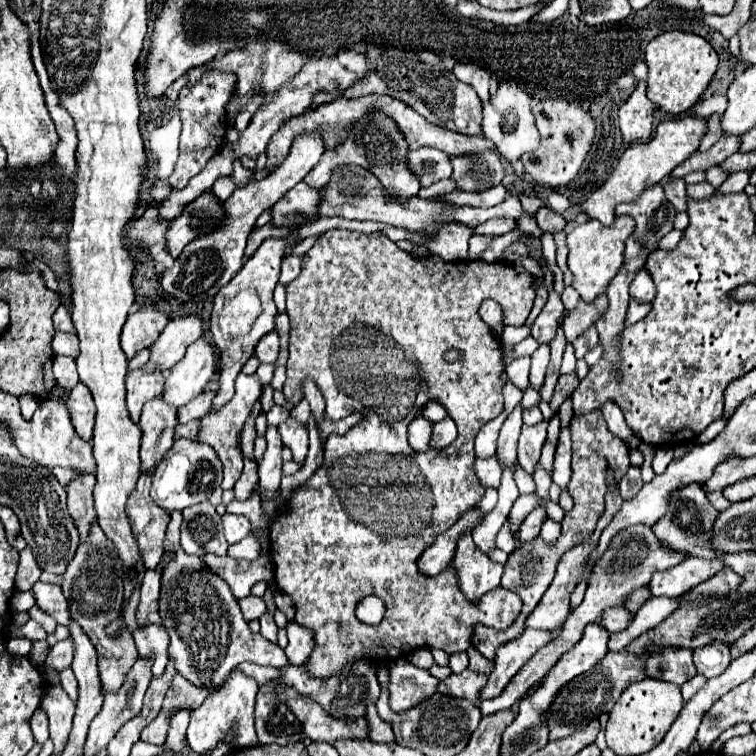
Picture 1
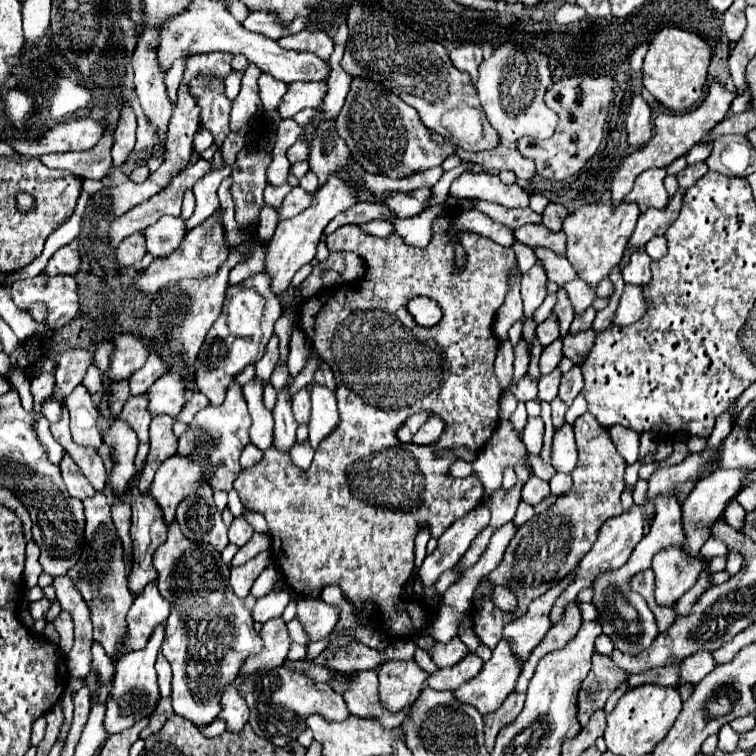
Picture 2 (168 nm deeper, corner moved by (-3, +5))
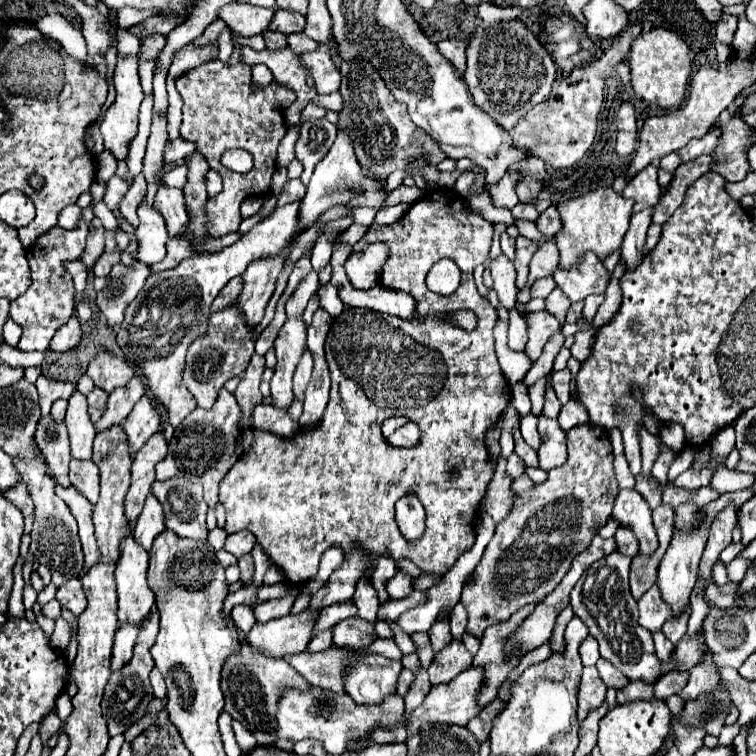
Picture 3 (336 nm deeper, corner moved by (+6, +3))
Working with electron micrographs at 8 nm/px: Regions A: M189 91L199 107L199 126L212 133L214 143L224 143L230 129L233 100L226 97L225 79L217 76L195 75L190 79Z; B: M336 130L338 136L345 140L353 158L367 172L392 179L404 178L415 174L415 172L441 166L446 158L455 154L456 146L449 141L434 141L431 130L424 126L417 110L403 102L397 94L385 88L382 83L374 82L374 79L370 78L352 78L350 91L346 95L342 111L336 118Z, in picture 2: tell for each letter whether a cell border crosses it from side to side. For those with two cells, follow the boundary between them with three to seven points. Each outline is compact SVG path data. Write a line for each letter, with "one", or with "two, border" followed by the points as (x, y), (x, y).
A: one
B: one

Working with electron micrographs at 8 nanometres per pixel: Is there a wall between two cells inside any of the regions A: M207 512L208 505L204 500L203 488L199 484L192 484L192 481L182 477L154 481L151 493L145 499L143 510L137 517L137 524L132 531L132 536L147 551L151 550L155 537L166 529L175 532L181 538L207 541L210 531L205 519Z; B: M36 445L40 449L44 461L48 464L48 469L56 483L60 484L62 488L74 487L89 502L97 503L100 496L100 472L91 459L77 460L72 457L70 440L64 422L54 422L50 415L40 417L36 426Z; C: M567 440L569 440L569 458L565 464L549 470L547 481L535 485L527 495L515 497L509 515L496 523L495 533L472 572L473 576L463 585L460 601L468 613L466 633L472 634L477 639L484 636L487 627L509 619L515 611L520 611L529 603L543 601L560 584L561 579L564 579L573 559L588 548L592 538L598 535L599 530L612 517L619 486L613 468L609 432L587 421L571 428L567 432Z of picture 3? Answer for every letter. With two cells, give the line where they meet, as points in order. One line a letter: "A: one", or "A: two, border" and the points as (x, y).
A: two, border (150, 494), (161, 504), (163, 523), (166, 528)
B: two, border (71, 456), (69, 459), (68, 477), (72, 486)
C: one

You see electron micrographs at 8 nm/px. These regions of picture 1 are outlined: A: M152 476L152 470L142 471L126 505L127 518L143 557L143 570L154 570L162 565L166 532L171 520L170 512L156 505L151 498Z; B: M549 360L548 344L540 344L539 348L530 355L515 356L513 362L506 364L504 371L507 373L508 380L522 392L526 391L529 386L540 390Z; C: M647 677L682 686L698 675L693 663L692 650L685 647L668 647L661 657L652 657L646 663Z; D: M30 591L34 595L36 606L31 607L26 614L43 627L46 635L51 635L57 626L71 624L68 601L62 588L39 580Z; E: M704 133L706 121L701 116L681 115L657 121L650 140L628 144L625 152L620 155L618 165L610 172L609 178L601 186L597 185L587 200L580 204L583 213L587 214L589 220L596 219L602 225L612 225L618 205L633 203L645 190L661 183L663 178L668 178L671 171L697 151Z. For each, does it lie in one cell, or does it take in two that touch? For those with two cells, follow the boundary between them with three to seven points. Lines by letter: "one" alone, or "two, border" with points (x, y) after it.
A: one
B: two, border (529, 355), (529, 370), (530, 385)
C: one
D: two, border (35, 606), (44, 610), (58, 625)
E: one

